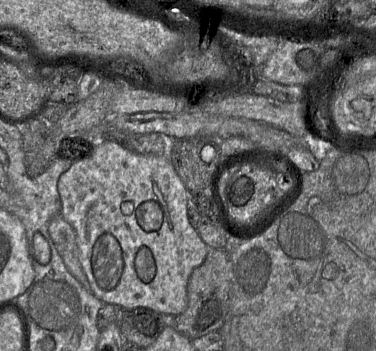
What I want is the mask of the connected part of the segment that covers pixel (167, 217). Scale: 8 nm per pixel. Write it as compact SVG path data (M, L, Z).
M100 139L87 156L74 160L70 168L61 174L57 188L61 201L60 214L75 231L79 260L88 279L90 292L104 304L113 304L125 309L149 308L158 313L174 316L182 314L187 309L188 280L193 270L205 261L209 253L209 247L189 222L188 201L190 191L184 185L168 157L140 154L123 146L116 140Z

